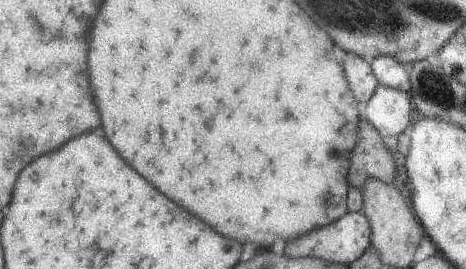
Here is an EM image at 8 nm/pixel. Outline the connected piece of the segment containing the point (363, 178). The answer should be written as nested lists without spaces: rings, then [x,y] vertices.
[[[360,118],[355,147],[352,151],[348,178],[352,187],[362,190],[368,178],[375,178],[386,184],[398,184],[396,164],[392,151],[386,149],[382,135],[368,122]]]

